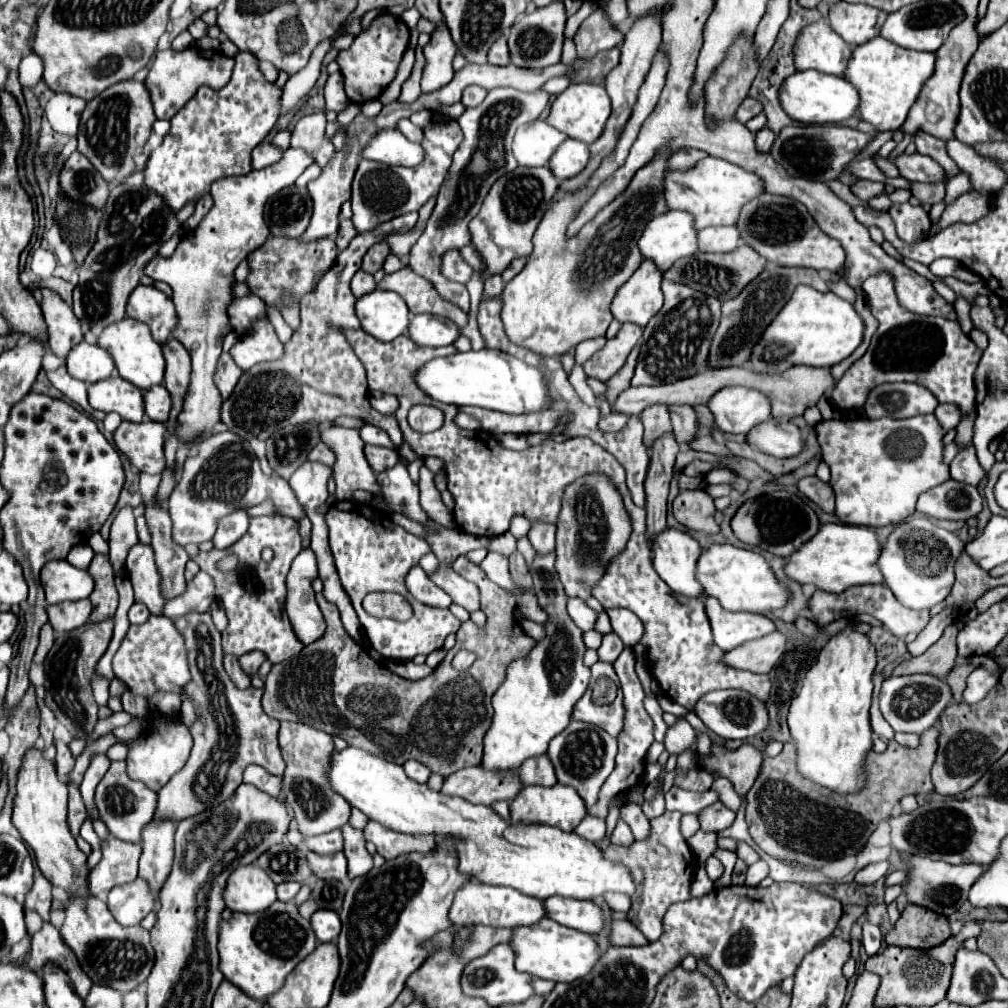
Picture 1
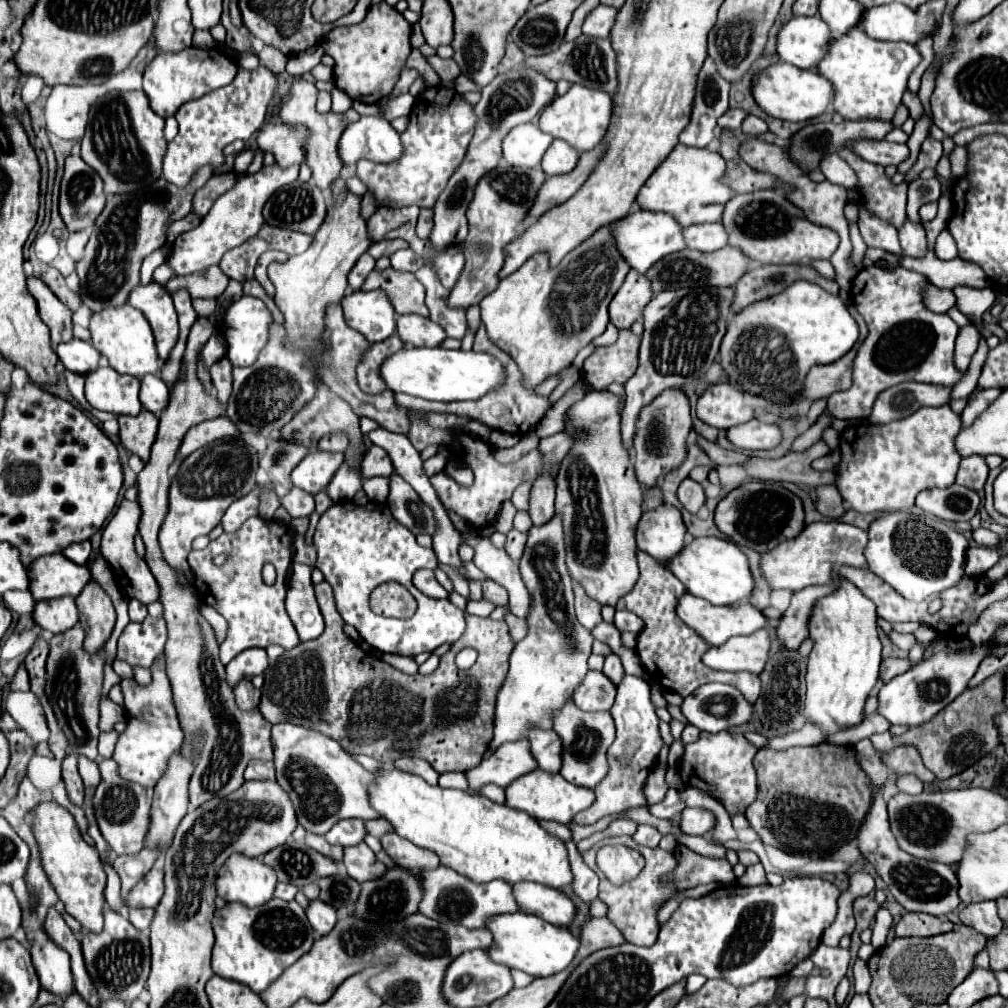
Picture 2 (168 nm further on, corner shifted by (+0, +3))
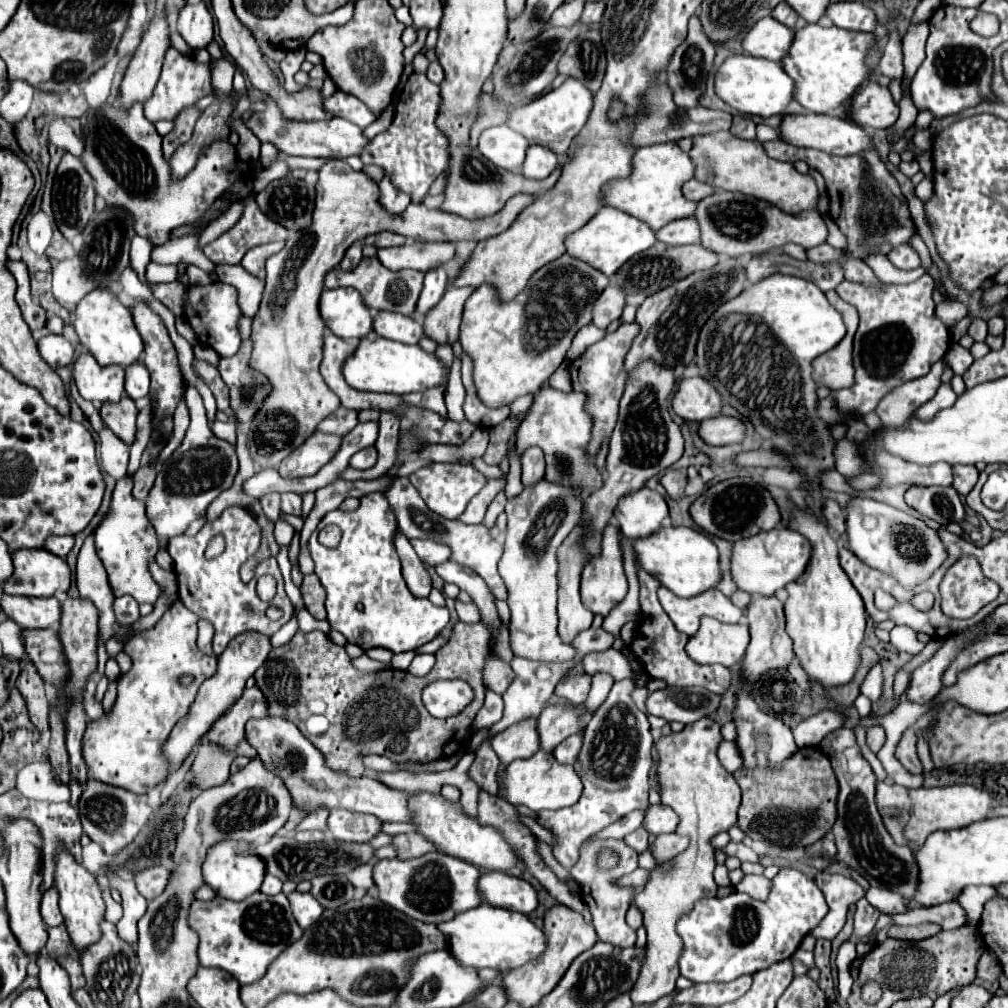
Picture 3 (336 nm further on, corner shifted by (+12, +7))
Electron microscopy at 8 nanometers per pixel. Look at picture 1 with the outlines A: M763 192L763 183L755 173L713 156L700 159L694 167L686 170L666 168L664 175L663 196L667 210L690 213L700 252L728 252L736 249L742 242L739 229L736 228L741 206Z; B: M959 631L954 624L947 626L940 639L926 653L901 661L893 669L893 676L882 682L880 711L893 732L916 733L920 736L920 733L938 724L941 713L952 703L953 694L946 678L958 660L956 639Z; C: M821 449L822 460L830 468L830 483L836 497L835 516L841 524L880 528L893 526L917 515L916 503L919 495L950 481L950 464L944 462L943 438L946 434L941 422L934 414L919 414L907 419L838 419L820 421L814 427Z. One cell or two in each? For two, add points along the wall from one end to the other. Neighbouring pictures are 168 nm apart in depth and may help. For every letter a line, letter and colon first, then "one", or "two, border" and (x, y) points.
A: two, border (735, 226), (733, 224), (711, 225), (696, 230)
B: two, border (893, 676), (930, 673), (945, 680)
C: one

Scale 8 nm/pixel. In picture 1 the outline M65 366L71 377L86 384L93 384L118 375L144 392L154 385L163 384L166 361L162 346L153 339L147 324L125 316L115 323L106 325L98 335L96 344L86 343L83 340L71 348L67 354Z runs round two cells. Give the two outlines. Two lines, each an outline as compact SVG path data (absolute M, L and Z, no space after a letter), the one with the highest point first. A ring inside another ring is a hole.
M124 317L123 319L106 325L98 335L96 345L106 349L115 362L116 375L143 390L153 388L164 382L166 361L163 356L162 346L152 337L147 324L137 319Z
M84 340L75 345L66 358L67 372L74 379L93 384L116 375L115 362L106 349Z

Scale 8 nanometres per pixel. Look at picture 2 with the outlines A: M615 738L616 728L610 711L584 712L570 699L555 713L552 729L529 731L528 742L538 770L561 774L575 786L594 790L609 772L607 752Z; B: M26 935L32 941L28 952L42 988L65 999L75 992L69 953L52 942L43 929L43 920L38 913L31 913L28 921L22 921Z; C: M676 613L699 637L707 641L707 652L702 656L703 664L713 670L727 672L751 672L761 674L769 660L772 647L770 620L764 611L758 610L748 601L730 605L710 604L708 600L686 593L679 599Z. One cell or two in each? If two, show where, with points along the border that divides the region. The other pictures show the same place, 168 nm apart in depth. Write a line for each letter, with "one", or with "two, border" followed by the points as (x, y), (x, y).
A: two, border (552, 728), (558, 735), (561, 745), (559, 772)
B: one
C: two, border (768, 628), (763, 627), (753, 633), (731, 636), (719, 645), (709, 646)

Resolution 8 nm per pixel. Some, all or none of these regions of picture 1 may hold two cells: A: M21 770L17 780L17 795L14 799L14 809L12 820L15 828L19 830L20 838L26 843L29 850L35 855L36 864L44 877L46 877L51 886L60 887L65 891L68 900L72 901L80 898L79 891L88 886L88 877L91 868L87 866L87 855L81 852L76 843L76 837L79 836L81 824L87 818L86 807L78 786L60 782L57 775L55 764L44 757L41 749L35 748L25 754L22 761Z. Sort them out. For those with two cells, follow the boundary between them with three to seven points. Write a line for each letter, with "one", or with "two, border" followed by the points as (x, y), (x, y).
A: two, border (67, 783), (67, 823), (70, 832), (75, 837)

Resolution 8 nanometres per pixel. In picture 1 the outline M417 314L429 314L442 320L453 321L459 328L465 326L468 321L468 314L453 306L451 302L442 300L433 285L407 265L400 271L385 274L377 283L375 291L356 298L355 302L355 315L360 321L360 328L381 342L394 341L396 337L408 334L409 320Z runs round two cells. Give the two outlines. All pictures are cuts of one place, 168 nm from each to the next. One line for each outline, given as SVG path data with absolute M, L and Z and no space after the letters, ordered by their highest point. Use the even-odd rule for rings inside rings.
M407 265L400 271L385 274L377 283L377 288L395 292L402 297L411 316L429 314L442 320L453 321L459 328L465 326L468 321L468 314L453 306L451 302L442 300L433 285Z
M375 288L372 293L356 298L355 315L360 321L360 328L381 342L394 341L396 337L408 334L411 314L405 301L395 292Z

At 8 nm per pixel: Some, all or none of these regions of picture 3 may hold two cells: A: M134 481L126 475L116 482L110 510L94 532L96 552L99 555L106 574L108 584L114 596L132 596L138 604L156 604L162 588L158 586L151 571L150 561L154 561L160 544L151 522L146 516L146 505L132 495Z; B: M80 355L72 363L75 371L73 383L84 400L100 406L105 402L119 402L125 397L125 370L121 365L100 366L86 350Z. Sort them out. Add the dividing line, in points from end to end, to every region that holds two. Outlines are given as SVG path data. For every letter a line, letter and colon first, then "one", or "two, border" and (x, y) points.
A: one
B: one

